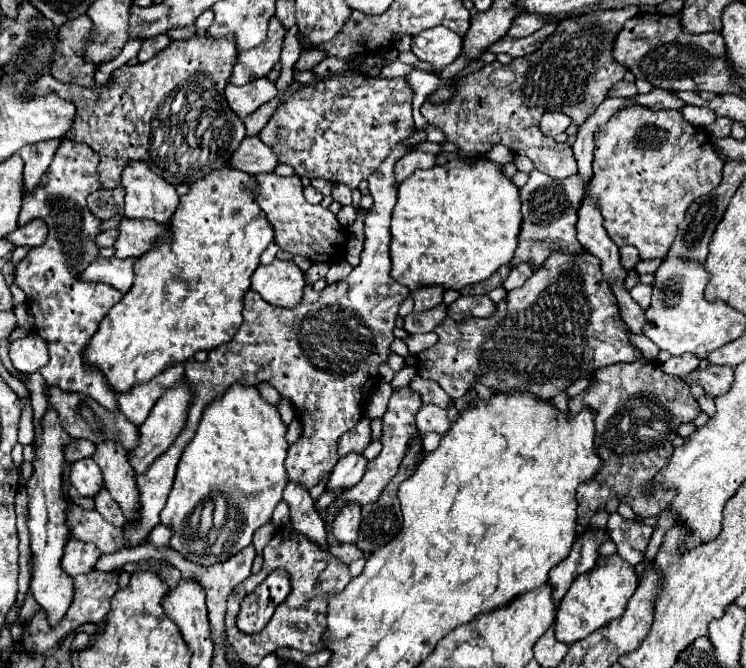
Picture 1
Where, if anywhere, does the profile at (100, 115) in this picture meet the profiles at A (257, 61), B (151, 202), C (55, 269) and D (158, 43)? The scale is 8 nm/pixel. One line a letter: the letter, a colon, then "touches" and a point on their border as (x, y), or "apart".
A: touches (233, 66)
B: touches (150, 168)
C: touches (95, 153)
D: touches (156, 53)

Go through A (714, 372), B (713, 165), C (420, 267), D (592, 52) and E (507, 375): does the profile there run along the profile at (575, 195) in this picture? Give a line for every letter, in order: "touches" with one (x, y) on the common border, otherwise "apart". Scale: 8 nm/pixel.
A: apart
B: touches (607, 121)
C: touches (519, 226)
D: touches (564, 177)
E: touches (559, 251)

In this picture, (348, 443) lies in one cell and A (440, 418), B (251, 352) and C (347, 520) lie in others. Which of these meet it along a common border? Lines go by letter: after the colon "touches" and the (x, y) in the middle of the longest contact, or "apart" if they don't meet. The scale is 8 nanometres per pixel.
A: apart
B: touches (344, 433)
C: apart

